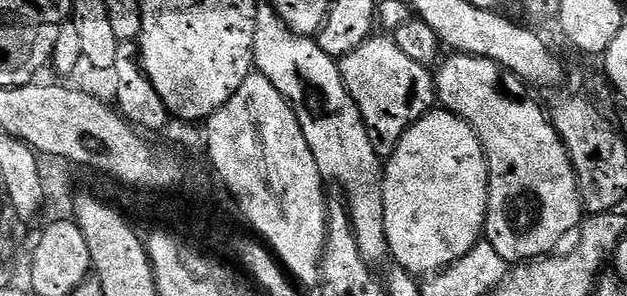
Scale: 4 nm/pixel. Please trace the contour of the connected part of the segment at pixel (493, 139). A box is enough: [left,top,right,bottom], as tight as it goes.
[434,53,584,263]

